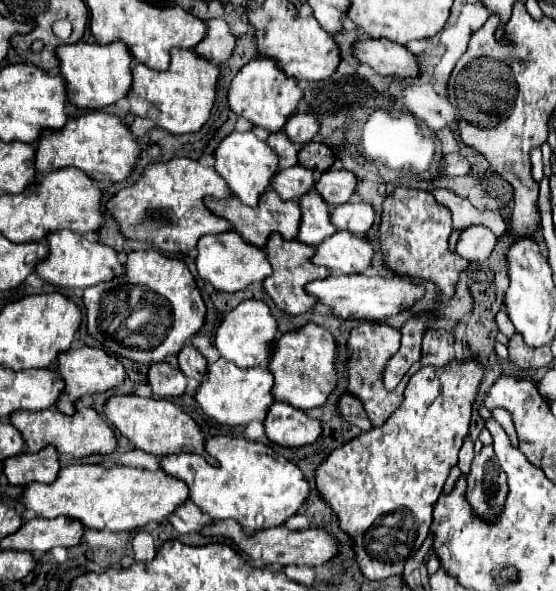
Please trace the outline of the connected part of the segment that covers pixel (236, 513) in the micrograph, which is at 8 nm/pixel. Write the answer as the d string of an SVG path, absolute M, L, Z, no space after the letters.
M214 435L206 439L204 447L206 453L218 461L218 465L210 465L202 455L178 453L164 455L160 459L160 467L170 477L182 479L190 489L190 501L214 521L234 519L244 527L246 533L278 527L288 517L298 513L310 493L302 471L264 443L242 437Z

